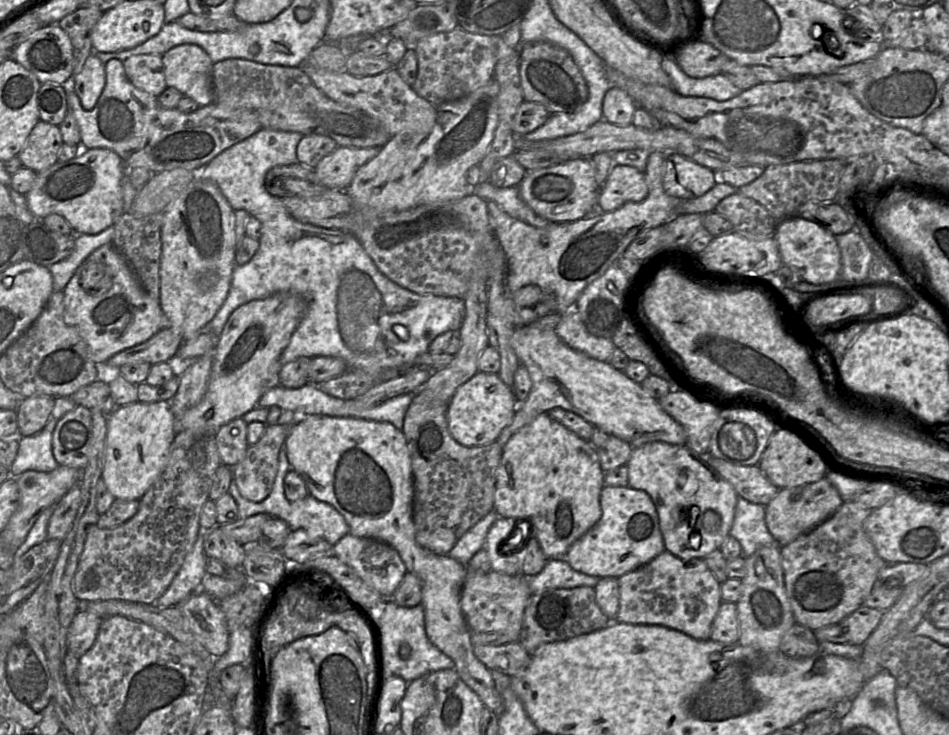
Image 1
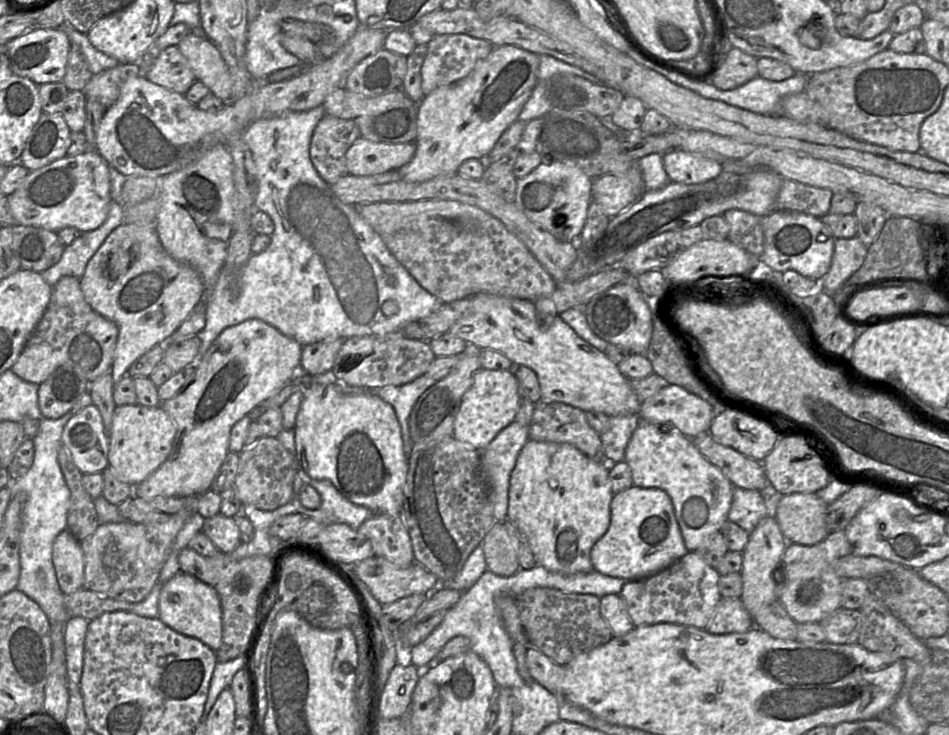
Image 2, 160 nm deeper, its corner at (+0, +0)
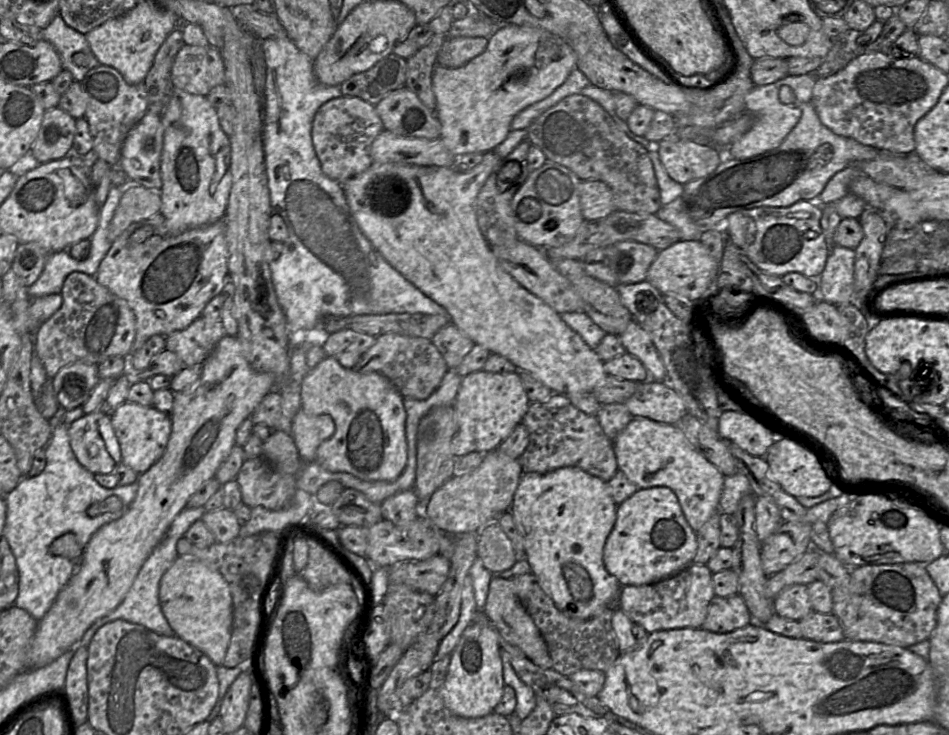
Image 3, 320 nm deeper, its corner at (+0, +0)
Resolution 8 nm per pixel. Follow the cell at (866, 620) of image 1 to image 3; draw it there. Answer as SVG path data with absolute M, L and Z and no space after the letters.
M812 611L799 621L803 638L822 643L839 642L845 639L838 618L830 614Z

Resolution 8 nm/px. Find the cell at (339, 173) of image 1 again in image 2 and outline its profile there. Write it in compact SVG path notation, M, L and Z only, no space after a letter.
M357 139L347 150L346 168L351 176L372 176L397 170L415 154L414 143L386 144Z

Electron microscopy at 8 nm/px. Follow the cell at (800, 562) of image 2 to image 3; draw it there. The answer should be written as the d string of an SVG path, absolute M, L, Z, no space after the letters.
M805 584L788 586L774 598L774 613L783 618L800 621L812 611Z

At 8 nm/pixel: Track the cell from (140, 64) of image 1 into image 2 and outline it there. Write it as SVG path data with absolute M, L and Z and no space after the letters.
M178 46L164 49L145 77L154 84L182 95L197 81Z

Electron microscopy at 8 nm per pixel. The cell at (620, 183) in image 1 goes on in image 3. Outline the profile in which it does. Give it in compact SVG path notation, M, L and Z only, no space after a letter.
M584 180L579 185L580 209L585 221L605 218L616 211L611 188L599 180Z

